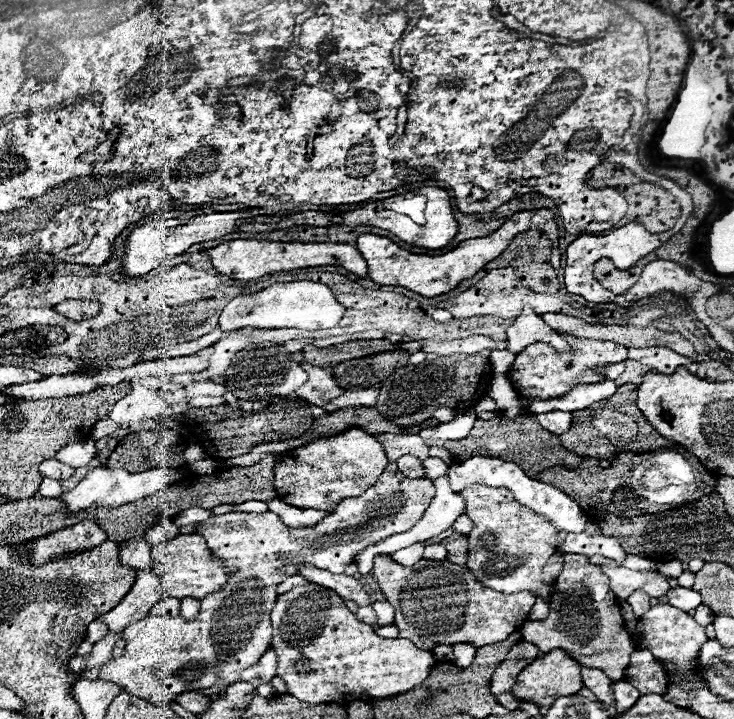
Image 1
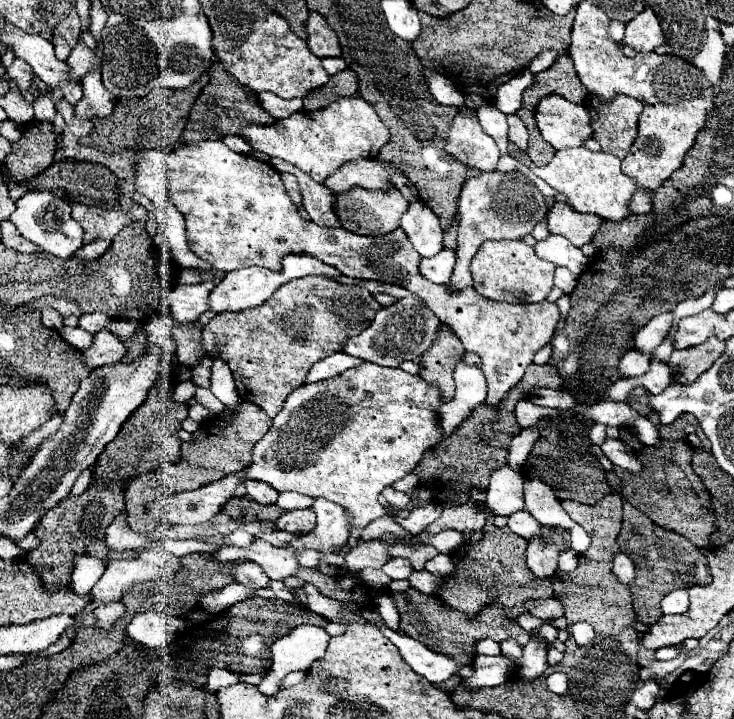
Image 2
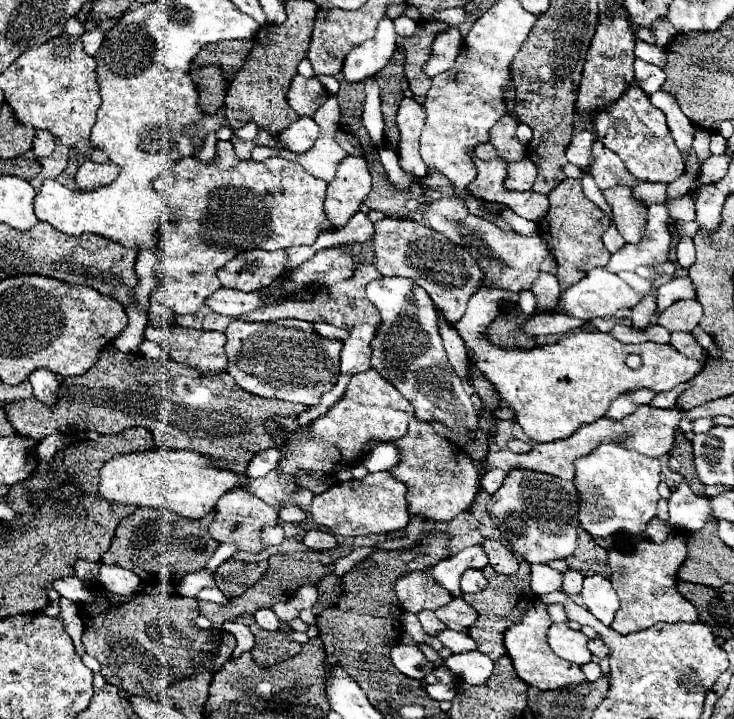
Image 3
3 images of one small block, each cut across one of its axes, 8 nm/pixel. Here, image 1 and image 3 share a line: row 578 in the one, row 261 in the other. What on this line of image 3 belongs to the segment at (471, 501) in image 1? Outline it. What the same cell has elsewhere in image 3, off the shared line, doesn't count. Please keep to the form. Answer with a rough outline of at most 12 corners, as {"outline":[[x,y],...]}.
{"outline":[[438,198],[426,224],[484,268],[486,286],[532,286],[548,246]]}

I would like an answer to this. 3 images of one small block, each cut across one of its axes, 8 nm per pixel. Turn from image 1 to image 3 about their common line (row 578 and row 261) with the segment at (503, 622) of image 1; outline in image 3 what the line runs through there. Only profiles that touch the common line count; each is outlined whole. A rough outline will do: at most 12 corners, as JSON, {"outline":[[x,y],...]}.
{"outline":[[414,222],[376,224],[376,268],[456,324],[484,284],[472,256]]}

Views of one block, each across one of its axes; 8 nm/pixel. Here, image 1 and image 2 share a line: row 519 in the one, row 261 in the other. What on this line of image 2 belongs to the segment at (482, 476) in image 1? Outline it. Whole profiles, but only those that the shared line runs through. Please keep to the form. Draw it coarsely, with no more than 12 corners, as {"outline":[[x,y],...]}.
{"outline":[[564,236],[536,242],[536,256],[576,276],[588,258]]}

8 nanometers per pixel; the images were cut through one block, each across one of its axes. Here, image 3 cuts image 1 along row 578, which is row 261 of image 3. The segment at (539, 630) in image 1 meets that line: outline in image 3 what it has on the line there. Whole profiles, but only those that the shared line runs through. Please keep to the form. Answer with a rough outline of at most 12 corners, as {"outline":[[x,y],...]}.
{"outline":[[566,178],[538,230],[558,262],[560,292],[610,254],[610,218]]}

